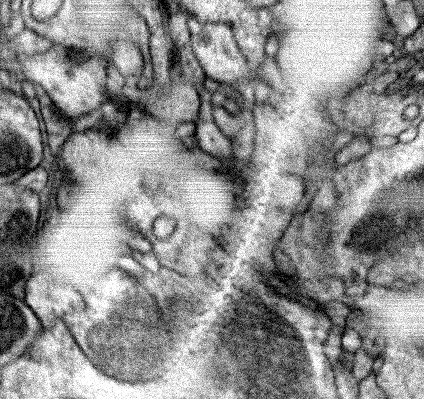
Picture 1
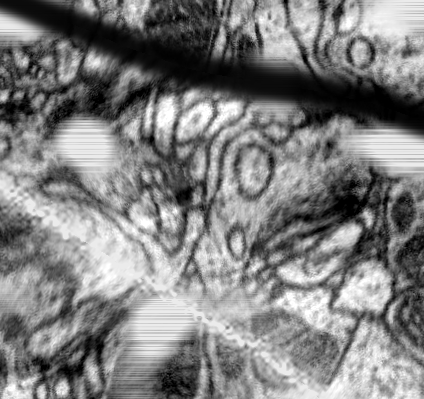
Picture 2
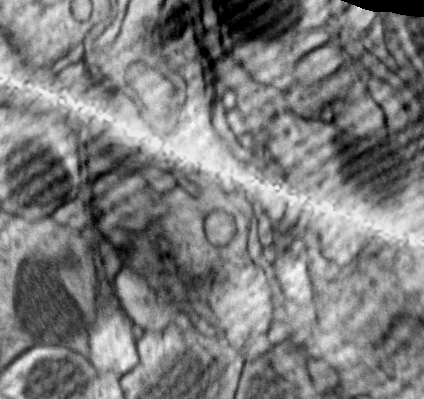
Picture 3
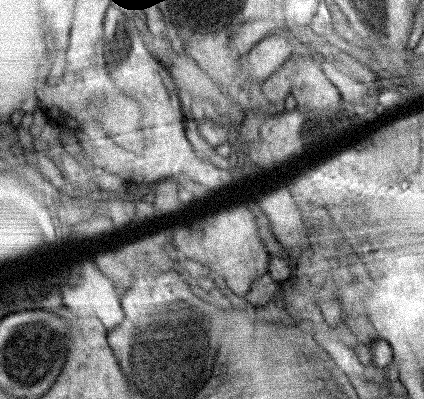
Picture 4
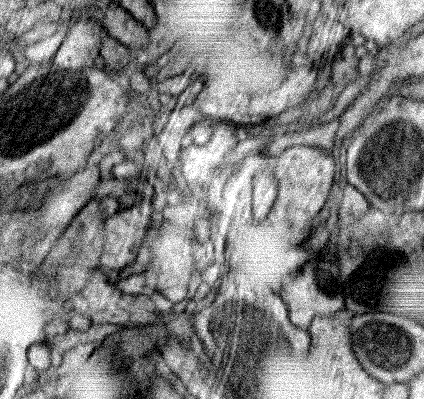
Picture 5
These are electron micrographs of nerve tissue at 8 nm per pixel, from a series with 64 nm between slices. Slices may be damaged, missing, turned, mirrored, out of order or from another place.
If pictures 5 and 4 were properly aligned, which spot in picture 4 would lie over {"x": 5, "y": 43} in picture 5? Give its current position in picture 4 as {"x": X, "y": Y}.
{"x": 388, "y": 79}

